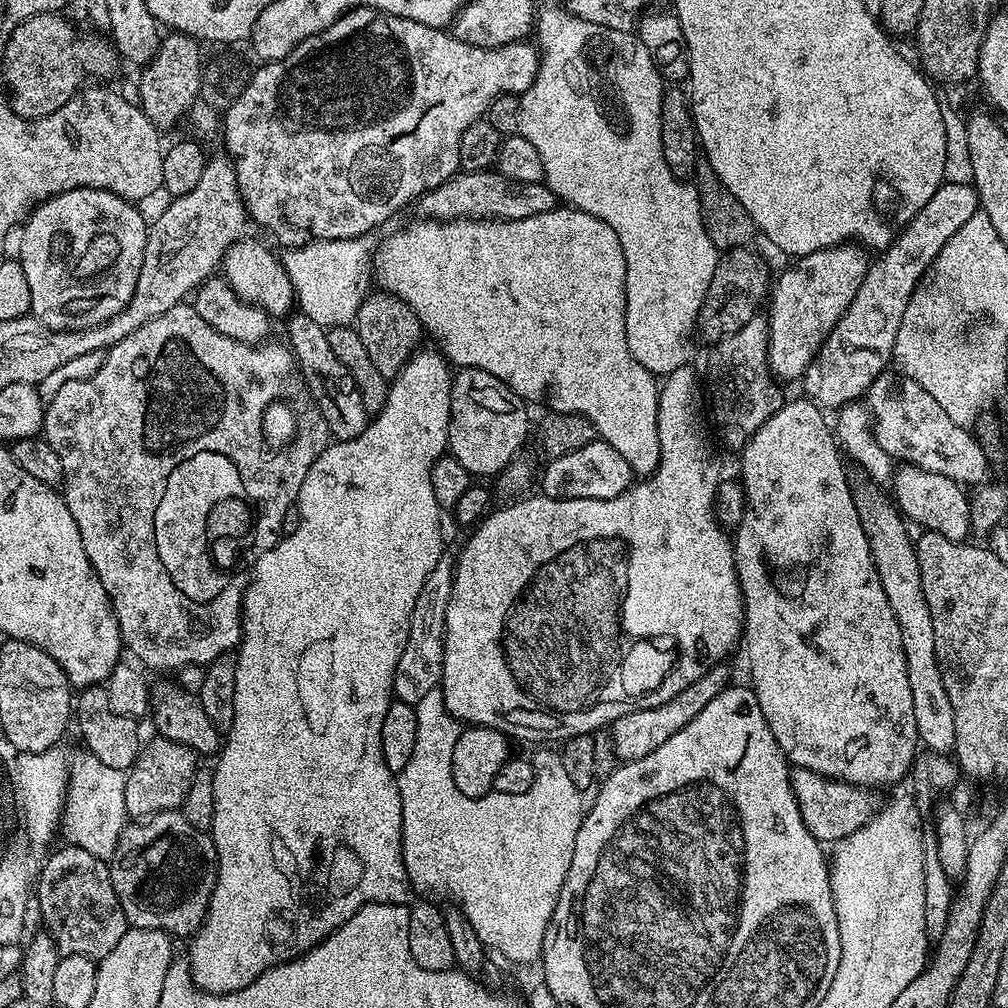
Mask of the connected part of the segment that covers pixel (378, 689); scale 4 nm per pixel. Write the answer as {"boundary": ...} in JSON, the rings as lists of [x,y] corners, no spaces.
{"boundary":[[[417,351],[415,356],[409,358],[404,369],[396,375],[395,380],[389,383],[385,405],[382,406],[379,413],[369,419],[366,430],[362,430],[362,434],[358,434],[358,438],[353,440],[329,443],[328,449],[314,462],[314,466],[310,466],[310,474],[306,474],[306,482],[302,482],[302,490],[298,501],[301,508],[301,525],[294,534],[277,540],[273,548],[266,550],[256,559],[256,564],[252,568],[252,578],[248,582],[248,589],[244,591],[244,605],[240,608],[240,642],[236,652],[236,677],[234,678],[234,722],[232,728],[226,734],[226,739],[223,741],[218,753],[220,761],[214,764],[212,774],[214,778],[214,822],[212,823],[210,835],[212,844],[216,847],[216,885],[212,891],[212,897],[208,903],[208,912],[204,916],[202,926],[191,937],[190,943],[192,945],[189,946],[188,953],[186,953],[188,968],[192,971],[192,980],[203,992],[223,994],[242,990],[246,986],[250,986],[250,982],[257,980],[266,970],[284,964],[287,960],[296,960],[302,954],[310,951],[311,948],[317,948],[334,930],[338,930],[338,926],[342,926],[350,918],[354,918],[354,914],[358,914],[358,910],[362,910],[362,906],[367,904],[407,905],[409,903],[408,899],[414,896],[414,889],[409,883],[407,871],[404,868],[403,850],[400,845],[403,824],[400,791],[396,785],[396,776],[386,766],[386,758],[382,758],[382,718],[386,718],[388,705],[394,699],[392,695],[394,666],[398,666],[398,658],[402,658],[402,649],[406,646],[406,638],[410,634],[410,614],[414,614],[414,602],[418,602],[418,594],[422,591],[422,582],[426,582],[430,570],[434,570],[438,558],[445,551],[444,540],[440,537],[442,509],[434,498],[434,486],[430,486],[430,470],[434,466],[434,462],[438,462],[438,458],[445,455],[448,447],[450,394],[452,393],[454,372],[439,351],[424,351]]]}

